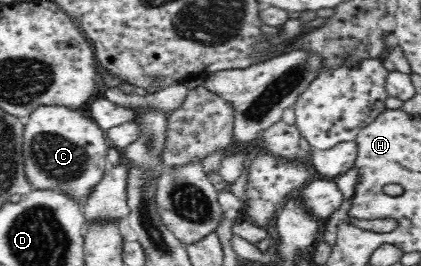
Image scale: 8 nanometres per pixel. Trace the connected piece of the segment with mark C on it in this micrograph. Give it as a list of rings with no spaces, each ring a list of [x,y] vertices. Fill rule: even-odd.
[[[64,104],[35,107],[23,122],[24,169],[32,187],[62,190],[84,201],[108,167],[106,131],[84,109]]]

